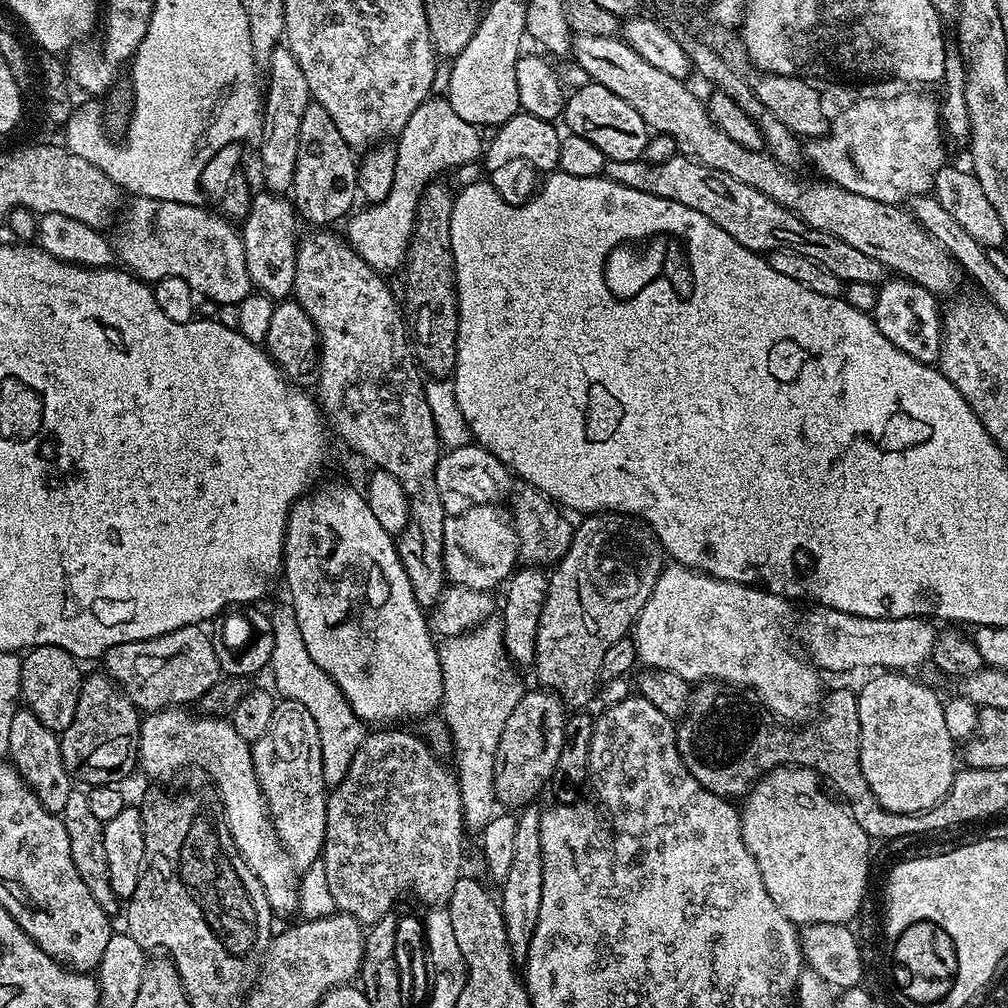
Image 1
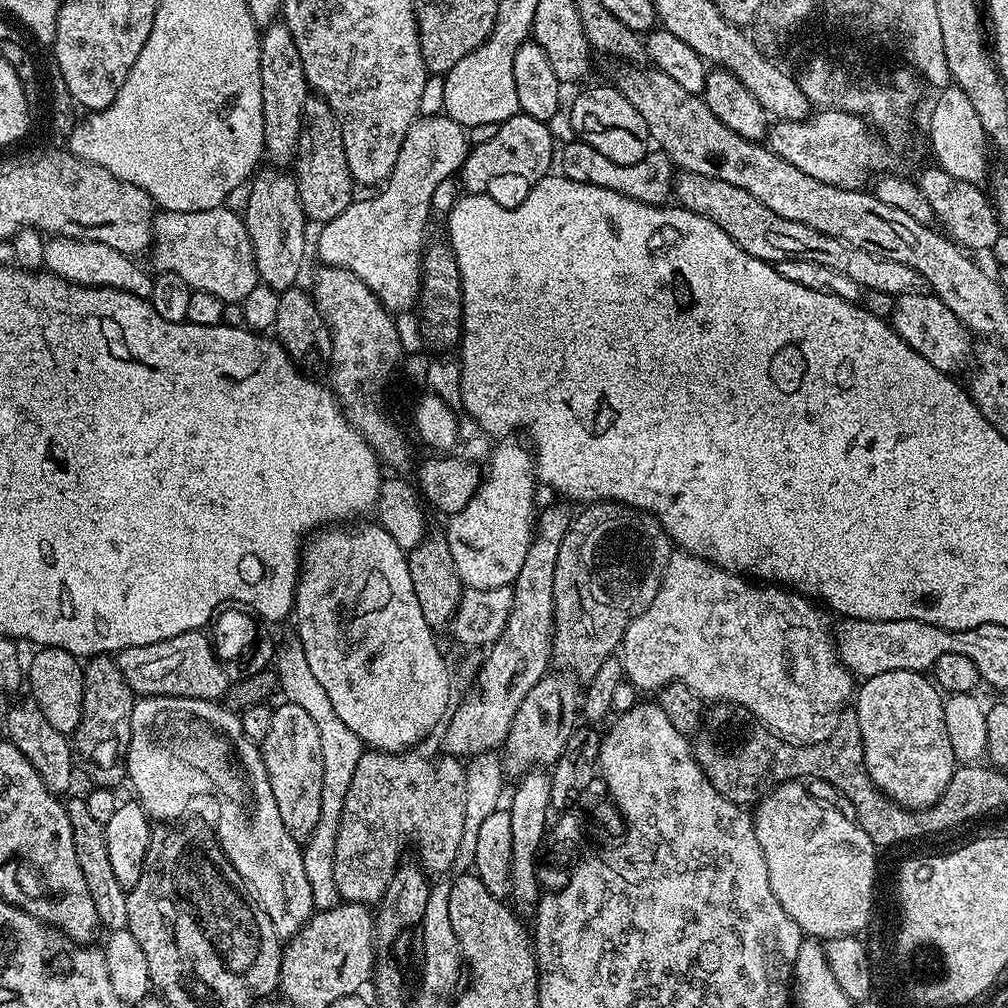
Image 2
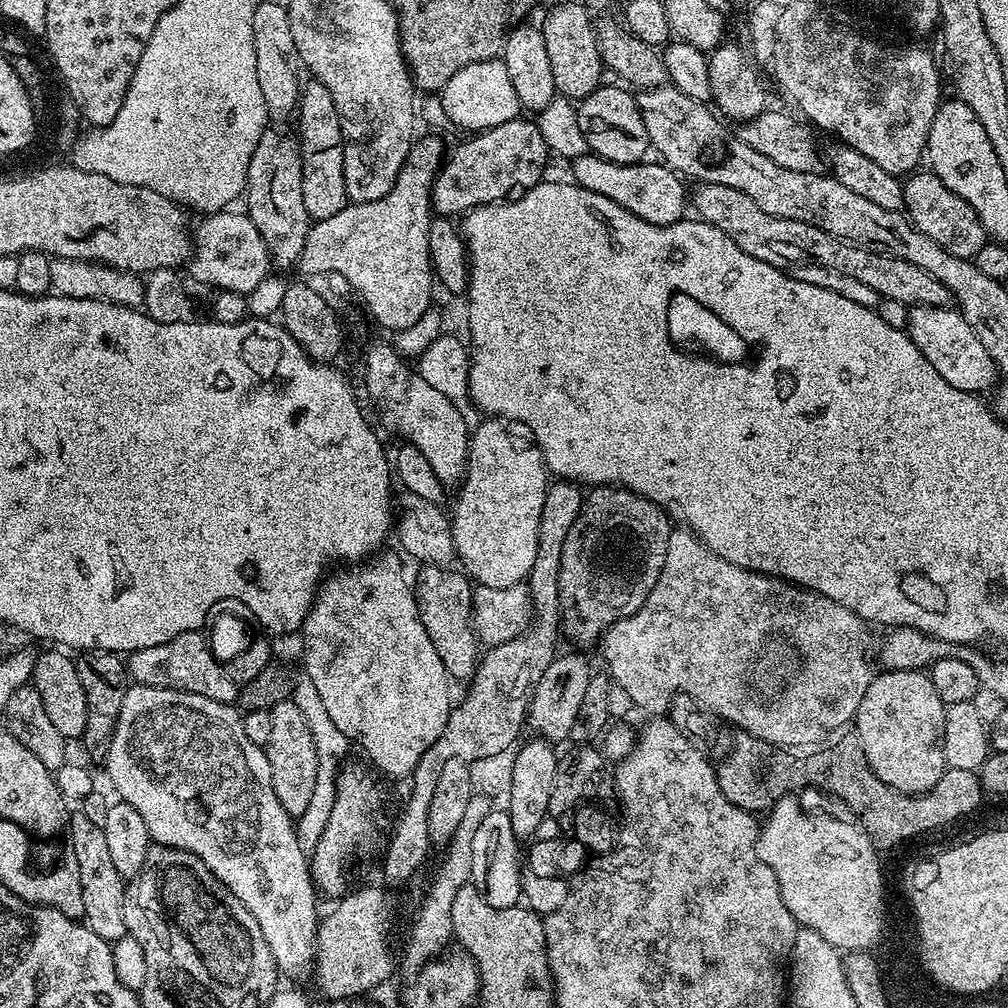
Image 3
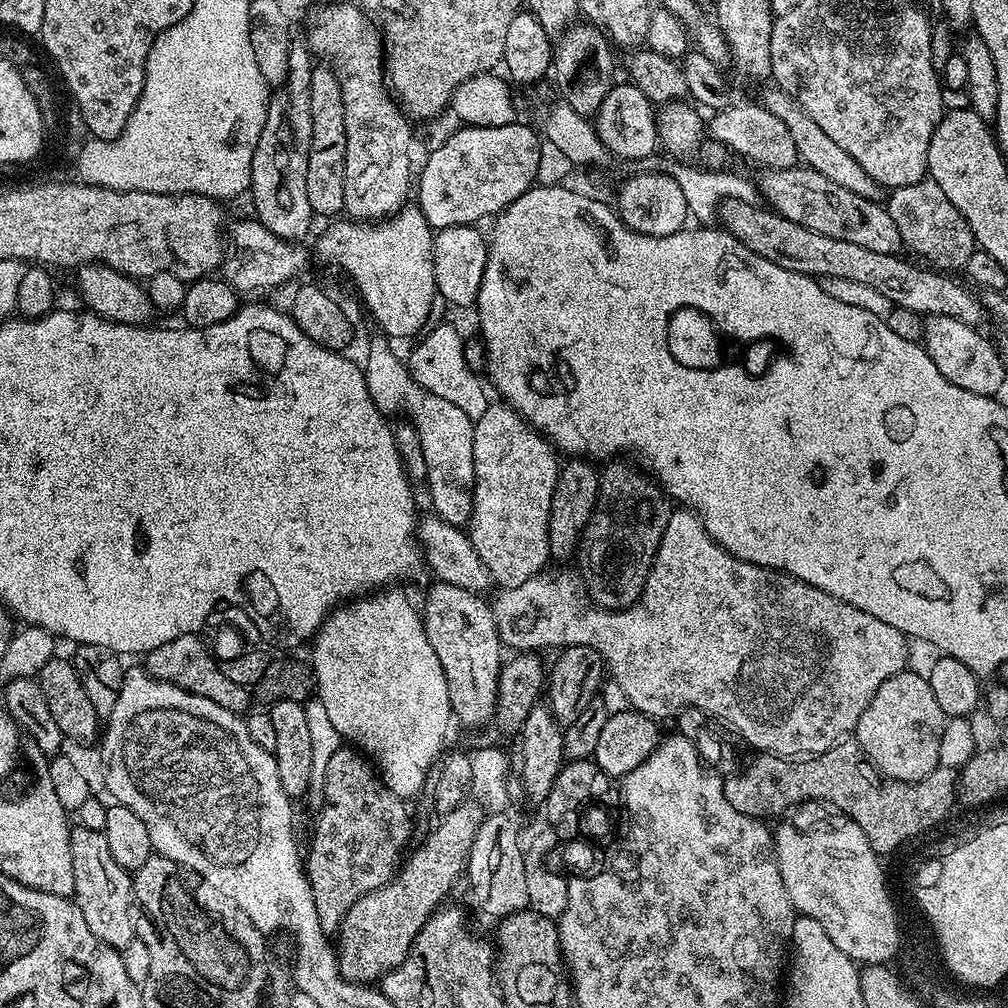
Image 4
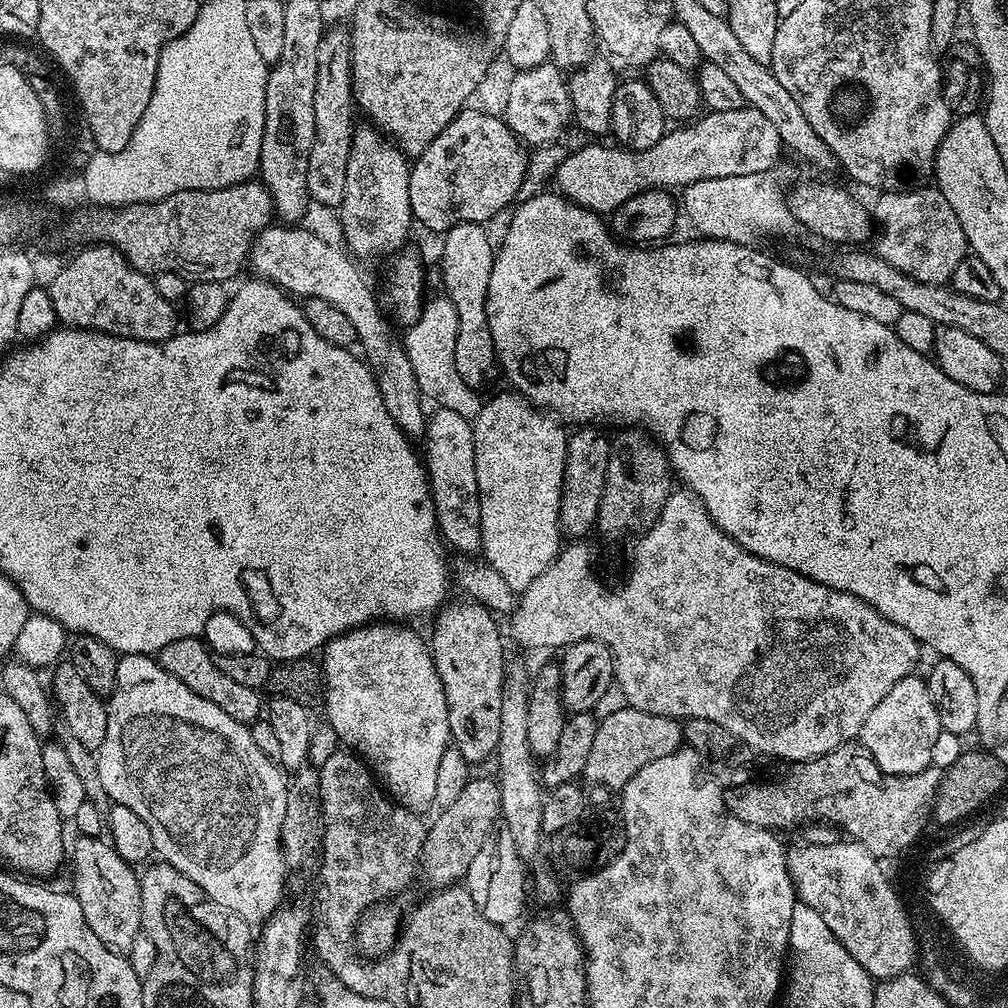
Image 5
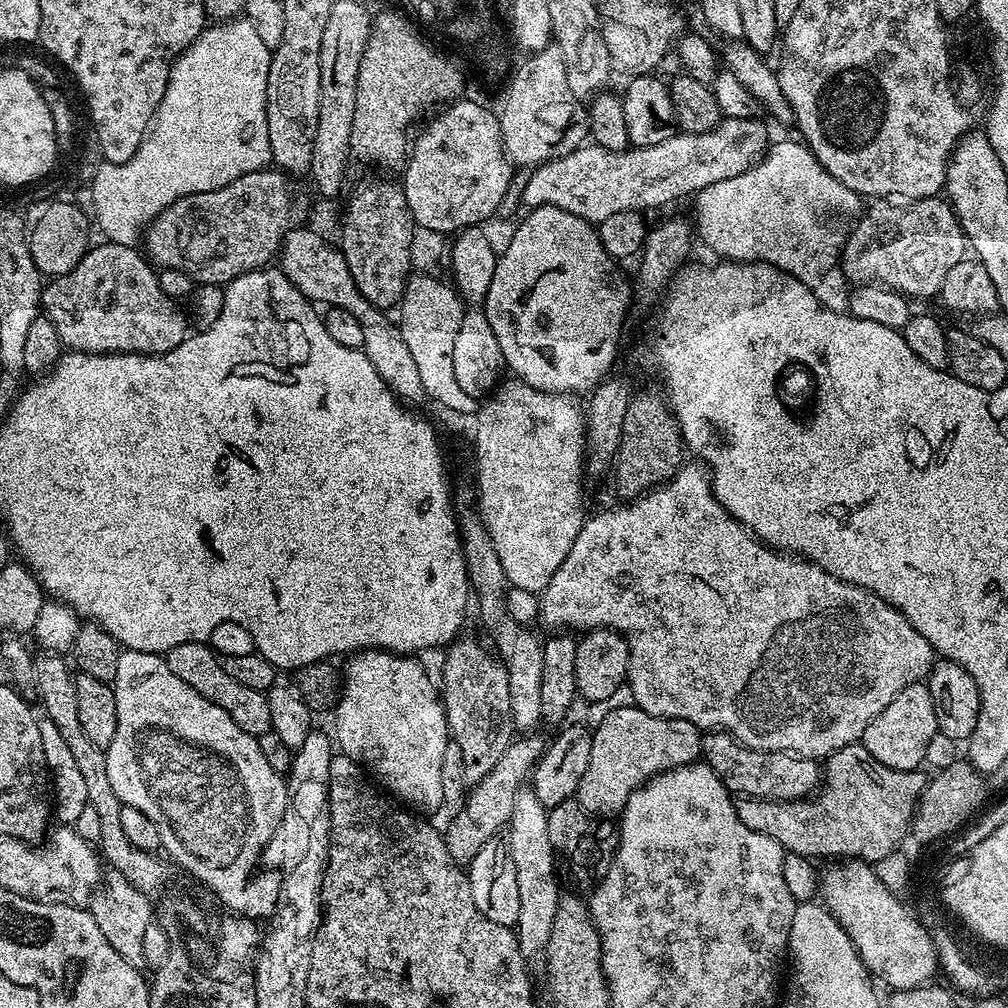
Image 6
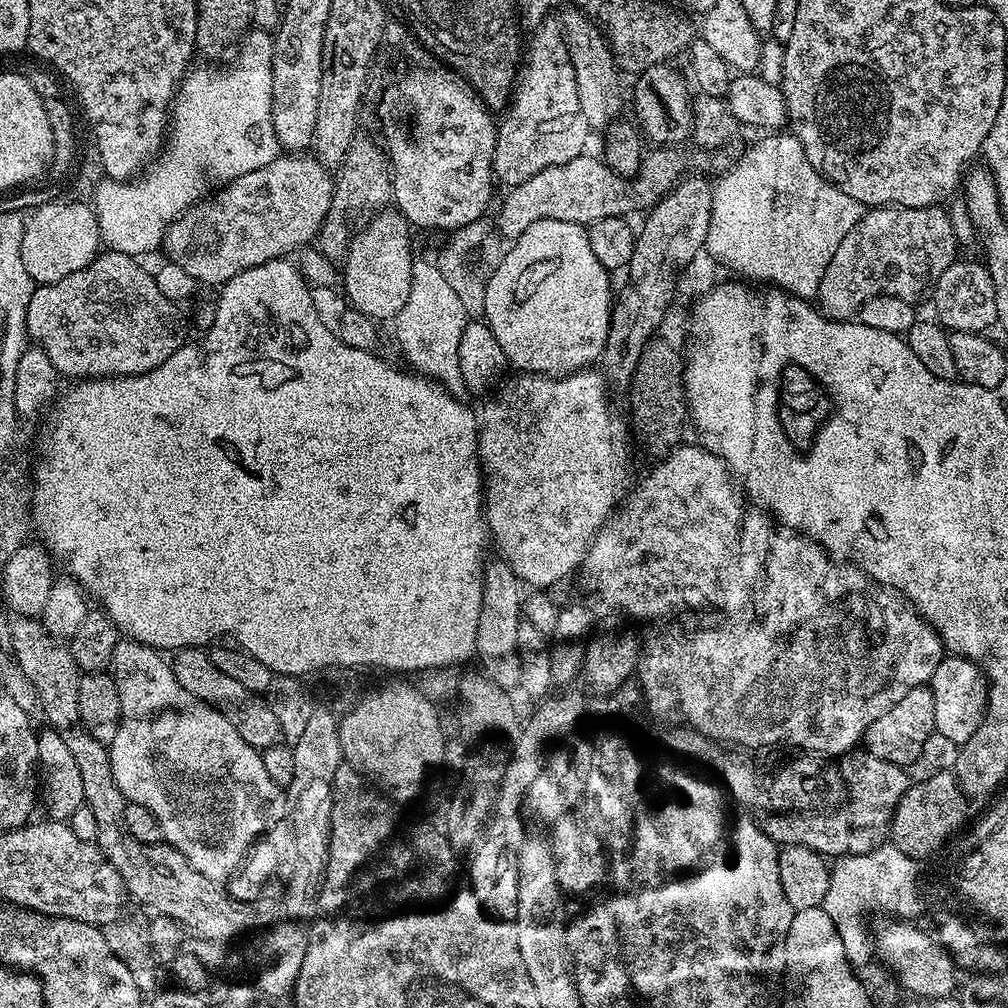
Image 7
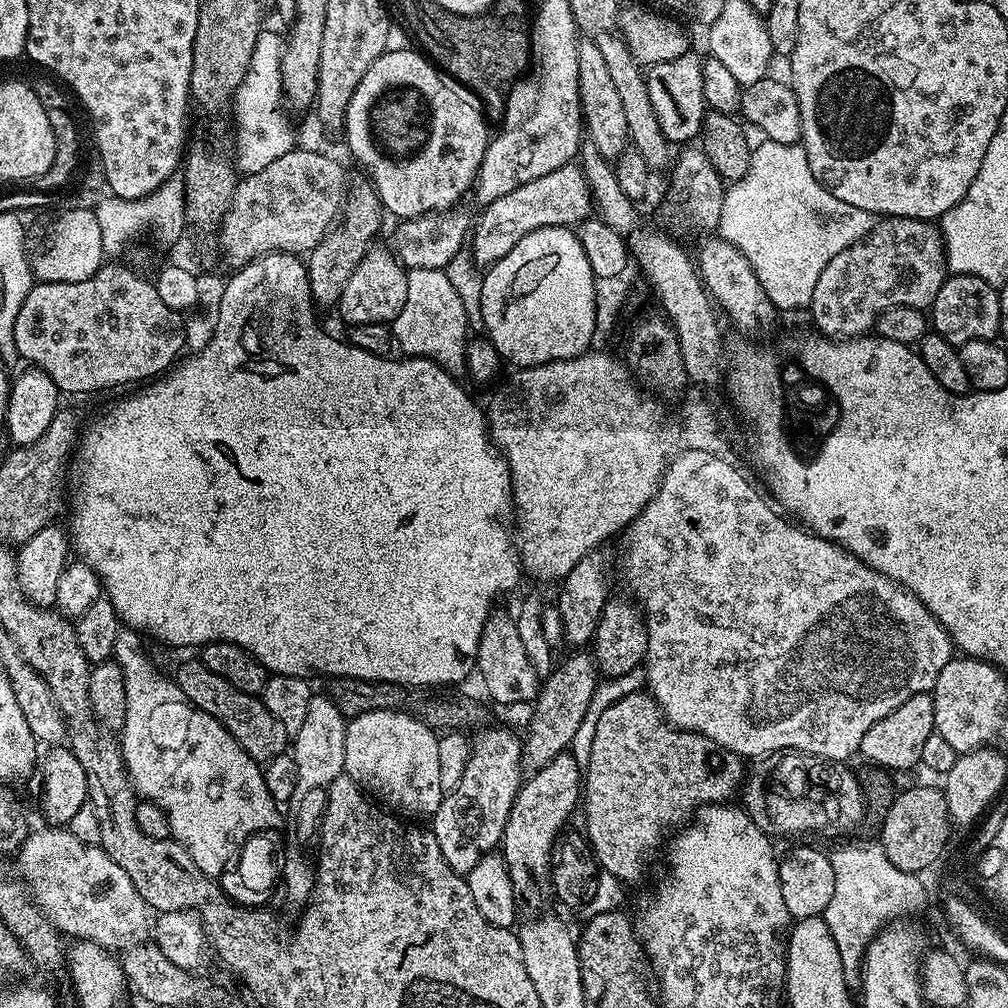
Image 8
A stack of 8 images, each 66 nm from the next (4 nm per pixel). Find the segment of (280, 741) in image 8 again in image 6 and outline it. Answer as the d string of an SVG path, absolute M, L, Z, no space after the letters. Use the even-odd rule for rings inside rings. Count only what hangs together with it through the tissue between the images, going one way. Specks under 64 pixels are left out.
M186 642L182 646L174 646L166 653L170 670L174 670L174 674L182 678L182 682L186 682L186 686L198 690L202 698L214 702L214 706L222 706L222 710L226 710L226 714L230 714L230 718L234 718L234 722L238 722L238 726L242 726L246 734L259 738L272 727L267 695L258 690L250 690L250 686L242 686L242 682L230 678L230 674L222 670L220 656L212 653L208 647L207 643L198 642Z

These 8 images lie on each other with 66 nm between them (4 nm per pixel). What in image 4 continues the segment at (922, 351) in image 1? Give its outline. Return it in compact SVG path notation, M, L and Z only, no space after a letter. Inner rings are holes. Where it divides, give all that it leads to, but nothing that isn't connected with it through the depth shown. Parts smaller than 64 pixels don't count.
M929 316L924 321L922 343L934 366L942 370L942 378L946 378L946 382L962 386L962 390L970 390L970 394L996 396L1004 388L1006 366L995 343L991 339L987 340L980 330L979 327L966 322L958 322L958 318Z

